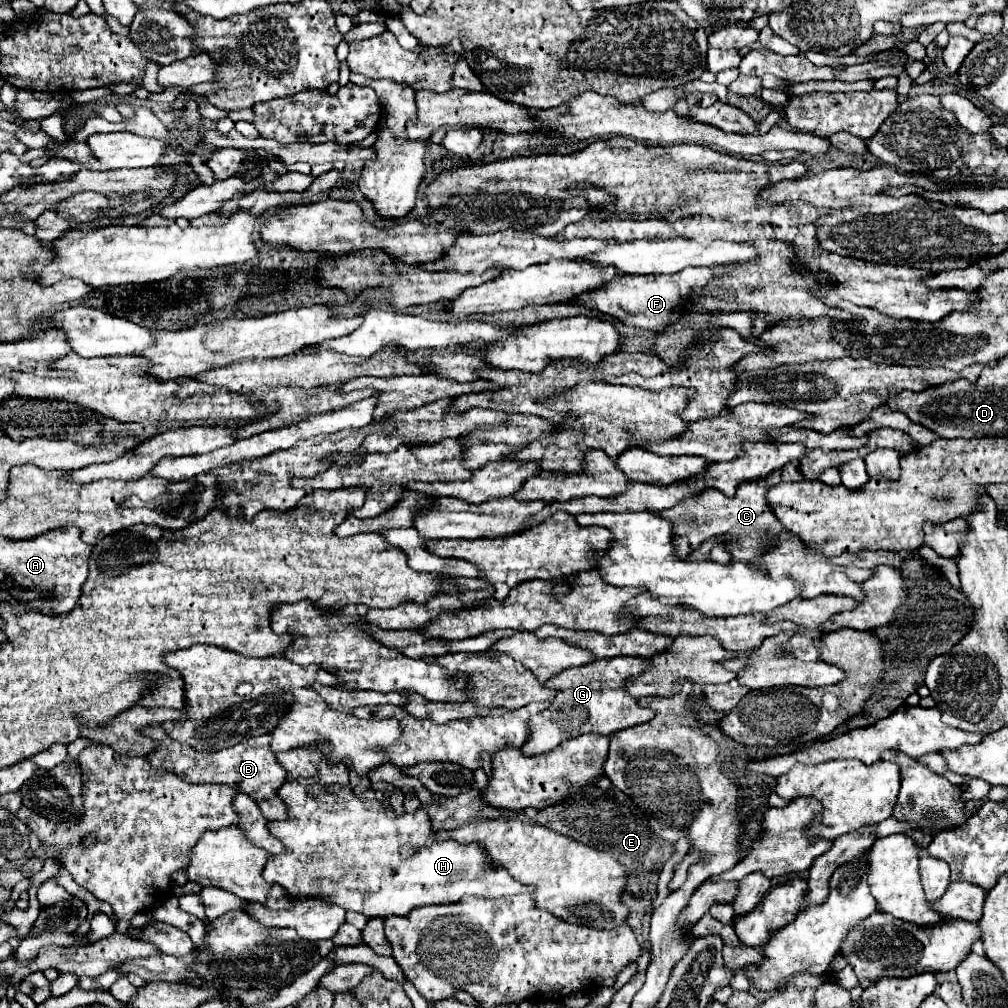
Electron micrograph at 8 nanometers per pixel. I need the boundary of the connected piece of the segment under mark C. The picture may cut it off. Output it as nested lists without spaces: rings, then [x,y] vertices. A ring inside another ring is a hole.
[[[780,471],[772,473],[768,479],[760,479],[756,483],[740,483],[740,487],[736,487],[736,495],[734,497],[726,497],[720,495],[720,491],[712,491],[712,487],[708,491],[700,491],[698,495],[692,495],[688,499],[682,499],[678,505],[660,511],[658,515],[664,515],[664,519],[672,519],[672,531],[676,531],[676,551],[678,555],[688,557],[692,551],[696,551],[706,539],[716,537],[716,535],[732,535],[732,543],[728,543],[728,551],[736,560],[756,559],[756,555],[760,555],[760,539],[764,539],[766,533],[774,533],[780,535],[784,531],[784,527],[774,519],[774,513],[770,511],[768,503],[766,503],[766,491],[770,485],[776,485],[782,481]],[[684,519],[696,519],[696,527],[688,527],[684,523]]]

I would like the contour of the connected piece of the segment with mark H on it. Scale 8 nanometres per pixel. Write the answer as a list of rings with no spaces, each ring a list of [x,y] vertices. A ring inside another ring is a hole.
[[[294,779],[284,783],[284,787],[280,789],[280,799],[288,803],[288,819],[268,821],[268,831],[272,831],[272,835],[276,835],[284,843],[286,851],[280,855],[268,855],[262,875],[268,883],[278,883],[280,887],[284,887],[290,899],[318,897],[328,899],[330,903],[336,903],[346,911],[358,911],[366,917],[388,917],[408,915],[408,911],[420,905],[458,903],[464,895],[498,899],[504,895],[534,891],[532,887],[524,887],[522,883],[514,881],[504,869],[492,867],[478,843],[460,845],[456,841],[440,841],[432,847],[426,847],[424,843],[434,831],[430,827],[428,815],[422,809],[396,815],[392,807],[384,805],[382,801],[362,801],[352,793],[350,787],[322,787],[318,785],[318,779]],[[402,843],[418,845],[418,855],[402,861]]]

